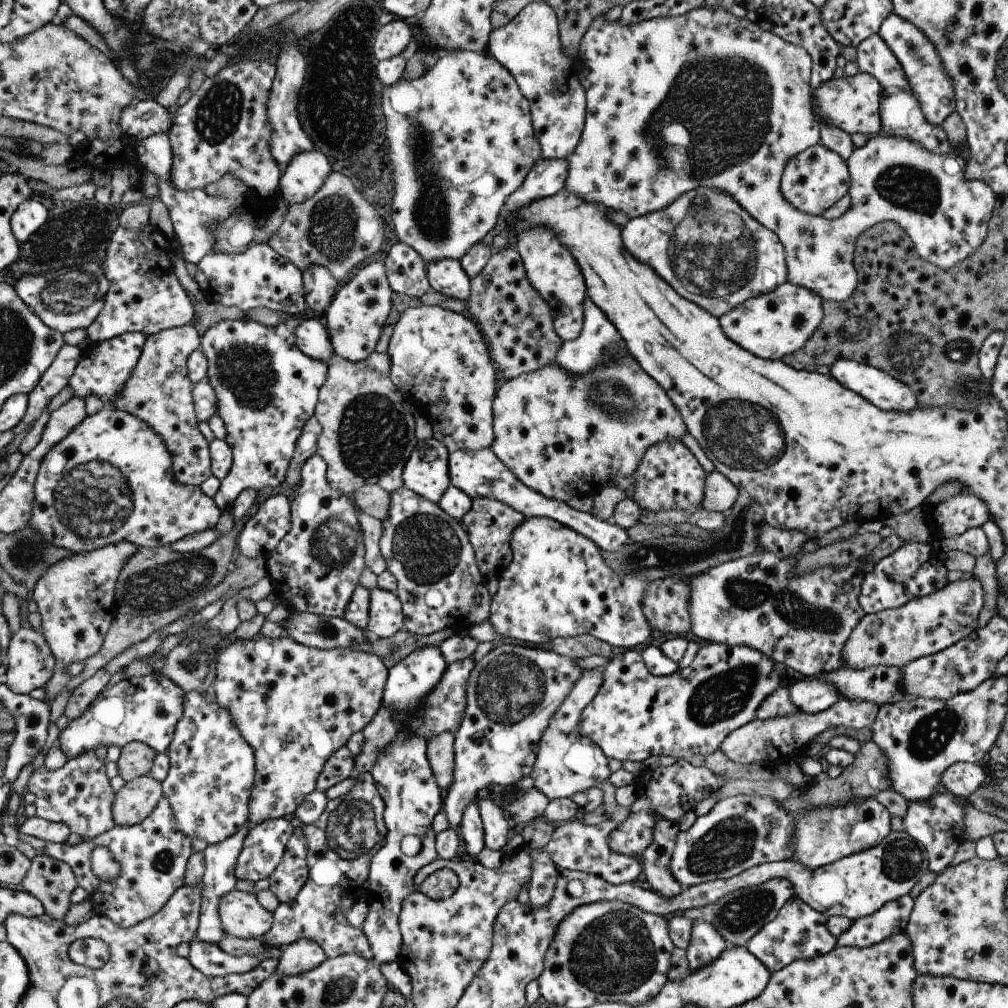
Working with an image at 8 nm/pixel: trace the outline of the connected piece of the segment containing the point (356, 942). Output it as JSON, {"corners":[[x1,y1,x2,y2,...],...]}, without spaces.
{"corners":[[363,773,363,774,354,774,354,785,353,785,353,786,352,786,352,789,351,789,351,790,350,790,350,791,349,791,349,792,348,792,348,793,345,793,345,794,344,794,344,795,343,795,343,796,342,796,342,797,341,797,341,799,340,799,340,798,337,798,337,799,331,799,331,800,328,800,328,801,327,801,327,802,326,802,326,808,325,808,325,809,324,809,324,812,323,812,323,813,321,813,321,814,320,814,320,815,319,815,319,816,318,816,318,817,317,817,317,820,315,820,315,822,312,822,312,823,311,823,311,824,308,824,308,825,305,825,305,826,304,826,304,827,303,827,303,830,304,830,304,837,305,837,305,842,306,842,306,867,307,867,307,870,308,870,308,877,307,877,307,880,306,880,306,881,305,881,305,884,304,884,304,885,303,885,303,886,302,886,302,887,301,887,301,888,300,888,300,889,299,889,299,892,298,892,298,893,297,893,297,894,296,894,296,895,295,895,295,898,294,898,294,899,293,899,293,900,292,900,292,901,291,901,291,902,290,902,290,903,279,903,279,906,277,906,277,908,275,908,275,910,274,910,274,911,272,911,272,925,271,925,271,928,270,928,270,929,269,929,269,930,268,930,268,932,267,932,267,933,266,933,266,934,265,934,265,935,264,935,264,936,263,936,263,937,261,937,261,939,263,939,263,940,264,940,264,943,265,943,265,944,266,944,266,945,267,945,267,946,269,946,269,947,279,947,279,948,282,948,282,947,284,947,284,946,285,946,285,945,286,945,286,944,289,944,289,943,292,943,292,942,295,942,295,941,296,941,296,940,299,940,299,939,302,939,302,938,303,938,303,937,305,937,305,938,306,938,306,939,309,939,309,940,312,940,312,941,313,941,313,942,316,942,316,943,317,943,317,944,318,944,318,945,319,945,319,946,320,946,320,947,321,947,321,950,322,950,322,951,323,951,323,952,324,952,324,955,325,955,325,956,326,956,326,958,327,958,327,959,330,959,330,958,335,958,335,957,336,957,336,956,339,956,339,955,344,955,344,954,347,954,347,953,355,953,355,954,356,954,356,955,359,955,359,956,360,956,360,957,361,957,361,958,364,958,364,959,365,959,365,960,368,960,368,961,371,961,371,962,373,962,373,964,375,964,375,966,376,966,376,967,377,967,377,968,378,968,378,969,379,969,379,972,382,972,382,975,383,975,383,978,384,978,384,979,385,979,385,980,386,980,386,982,387,982,387,984,389,984,389,987,391,987,391,988,393,988,393,989,395,989,395,990,396,990,396,991,397,991,397,992,399,992,399,994,402,994,402,995,403,995,403,996,404,996,404,997,405,997,405,998,406,998,406,999,409,999,409,998,410,998,410,994,411,994,411,993,412,993,412,988,411,988,411,985,410,985,410,980,409,980,409,977,408,977,408,976,407,976,407,975,406,975,406,974,405,974,405,973,404,973,404,972,403,972,403,970,402,970,402,968,401,968,401,967,400,967,400,966,399,966,399,965,398,965,398,962,397,962,397,961,396,961,396,960,395,960,395,961,393,961,393,962,388,962,388,963,379,963,379,964,376,964,376,963,375,963,375,962,374,962,374,961,373,961,373,960,372,960,372,958,373,958,373,957,374,957,374,956,373,956,373,955,372,955,372,952,371,952,371,949,370,949,370,948,369,948,369,943,368,943,368,940,367,940,367,939,366,939,366,938,365,938,365,935,364,935,364,934,363,934,363,933,362,933,362,931,361,931,361,930,360,930,360,929,358,929,358,928,355,928,355,927,354,927,354,926,353,926,353,925,350,925,350,924,348,924,348,923,347,923,347,920,346,920,346,919,345,919,345,912,347,912,347,910,349,910,349,908,351,908,351,906,353,906,353,902,354,902,354,901,355,901,355,900,356,900,356,897,357,897,357,895,358,895,358,894,359,894,359,893,360,893,360,891,361,891,361,884,362,884,362,882,365,882,365,880,367,880,367,879,368,879,368,870,369,870,369,865,370,865,370,858,372,858,372,856,373,856,373,854,375,854,375,852,377,852,377,851,379,851,379,850,380,850,380,848,381,848,381,846,383,846,383,844,384,844,384,843,385,843,385,836,386,836,386,828,385,828,385,826,384,826,384,822,383,822,383,819,382,819,382,812,383,812,383,811,384,811,384,802,383,802,383,799,382,799,382,798,381,798,381,795,380,795,380,794,379,794,379,791,378,791,378,790,377,790,377,789,376,789,376,788,375,788,375,785,374,785,374,782,373,782,373,779,372,779,372,776,371,776,371,775,370,775,370,774,369,774,369,773]]}

